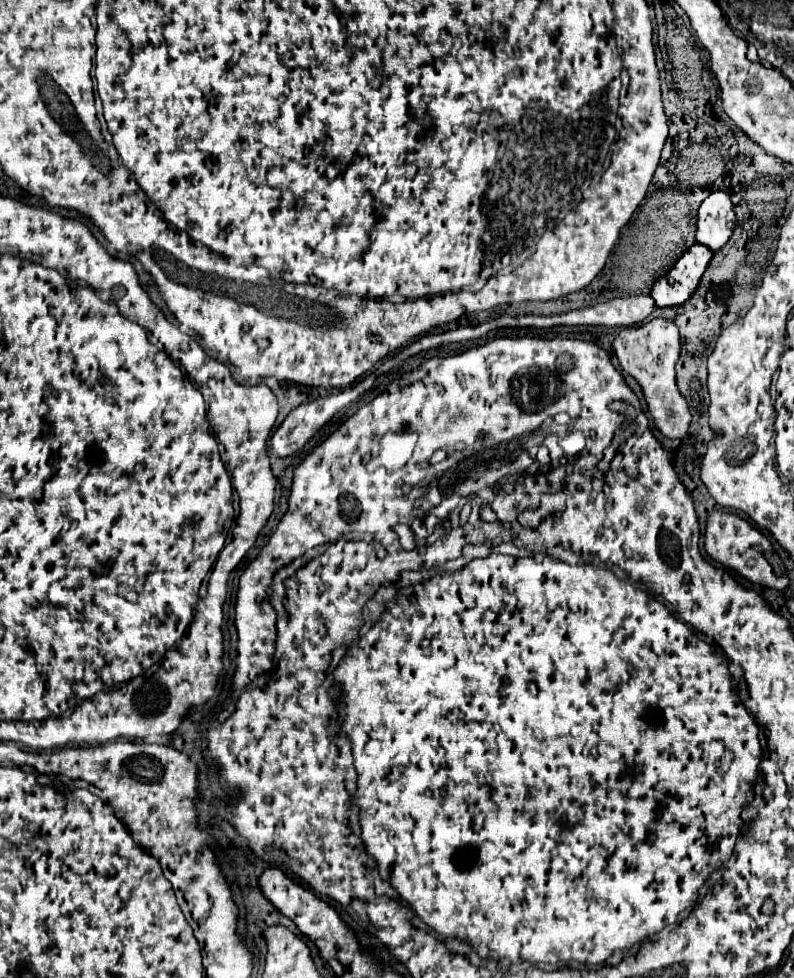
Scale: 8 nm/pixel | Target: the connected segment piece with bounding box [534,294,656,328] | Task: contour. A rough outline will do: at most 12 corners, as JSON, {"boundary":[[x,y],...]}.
{"boundary":[[622,296],[560,316],[534,316],[534,328],[634,326],[656,304]]}

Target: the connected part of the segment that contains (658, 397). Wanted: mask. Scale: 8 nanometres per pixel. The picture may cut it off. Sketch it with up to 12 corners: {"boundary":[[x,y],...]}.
{"boundary":[[654,318],[614,340],[662,436],[682,440],[690,410],[676,386],[678,326]]}

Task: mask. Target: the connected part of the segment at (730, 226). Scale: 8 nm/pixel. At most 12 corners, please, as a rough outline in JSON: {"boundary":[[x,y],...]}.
{"boundary":[[712,192],[698,210],[698,244],[718,252],[736,214],[726,192]]}

